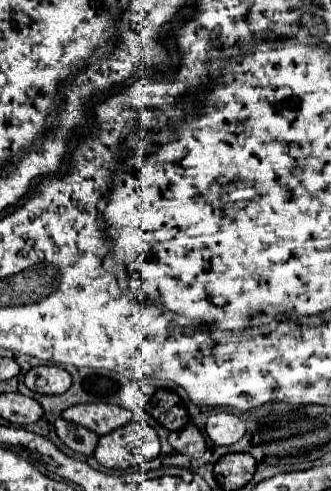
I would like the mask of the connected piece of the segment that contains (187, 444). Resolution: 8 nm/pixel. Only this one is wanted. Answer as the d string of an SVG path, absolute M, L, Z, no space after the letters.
M189 422L183 430L175 430L169 434L169 444L181 452L181 454L187 454L191 458L201 458L203 452L205 452L205 438L203 434L199 432L199 428Z

